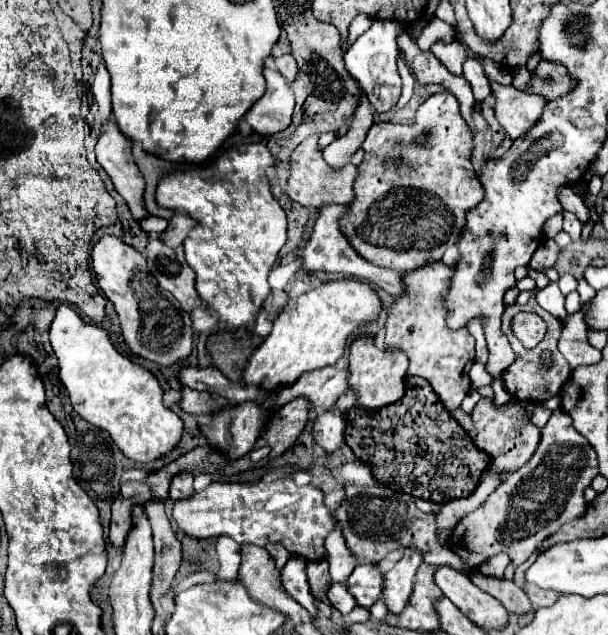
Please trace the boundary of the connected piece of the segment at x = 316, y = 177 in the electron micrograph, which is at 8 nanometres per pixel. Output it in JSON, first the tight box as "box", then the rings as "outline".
{"box":[288,135,356,209],"outline":[[[312,135],[308,137],[304,143],[300,143],[296,147],[296,151],[292,153],[292,175],[288,179],[288,195],[298,201],[304,207],[310,209],[322,209],[328,205],[344,205],[348,201],[352,201],[352,179],[356,179],[356,165],[348,163],[344,167],[330,167],[324,157],[322,151],[318,149],[318,137],[320,135]]]}

